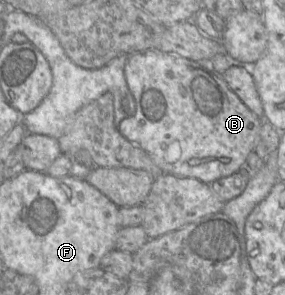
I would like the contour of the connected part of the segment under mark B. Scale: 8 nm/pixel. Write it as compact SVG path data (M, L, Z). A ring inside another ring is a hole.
M158 49L130 54L124 73L135 99L136 112L120 122L118 131L146 151L163 174L195 178L205 184L212 184L246 166L247 157L257 144L259 129L264 120L240 100L222 74L215 69L208 71L197 61Z

